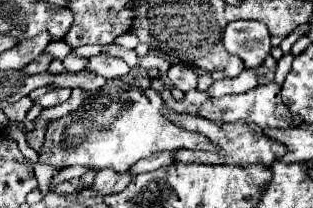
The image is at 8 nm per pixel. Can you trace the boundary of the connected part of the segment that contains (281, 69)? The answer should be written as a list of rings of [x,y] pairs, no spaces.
[[[289,52],[289,54],[283,54],[283,58],[277,62],[277,74],[275,74],[275,80],[281,84],[283,80],[285,80],[285,76],[289,74],[289,70],[291,70],[291,62],[293,62],[293,54]]]

